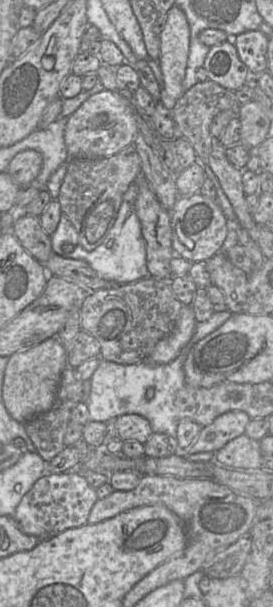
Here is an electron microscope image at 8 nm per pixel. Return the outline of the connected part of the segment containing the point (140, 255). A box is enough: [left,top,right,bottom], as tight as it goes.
[61,183,150,285]

